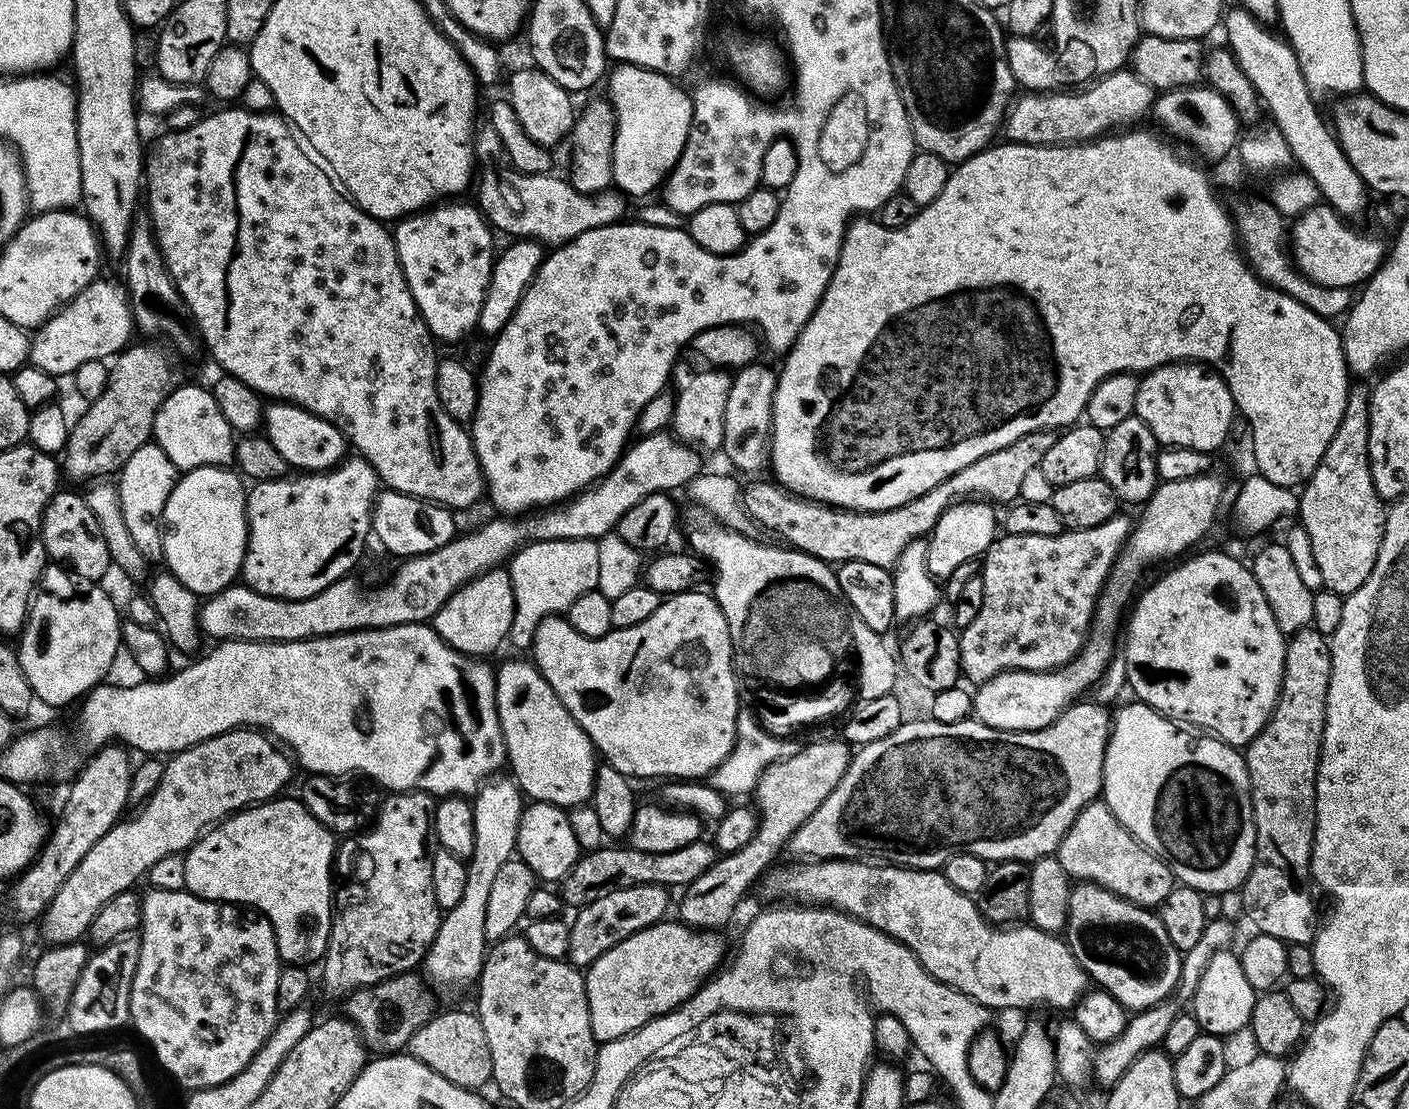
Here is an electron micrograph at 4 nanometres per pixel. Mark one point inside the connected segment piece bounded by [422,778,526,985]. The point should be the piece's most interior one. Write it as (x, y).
(457, 955)

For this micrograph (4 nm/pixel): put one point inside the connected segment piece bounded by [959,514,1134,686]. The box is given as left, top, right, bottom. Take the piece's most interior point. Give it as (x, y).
(1040, 593)

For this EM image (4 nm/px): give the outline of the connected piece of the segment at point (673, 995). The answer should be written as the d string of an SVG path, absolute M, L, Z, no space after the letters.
M661 922L646 930L638 930L638 934L630 934L626 942L618 942L618 946L606 950L606 954L588 965L584 985L590 1006L590 1026L594 1038L600 1044L622 1038L638 1030L646 1022L673 1012L679 1004L689 1000L703 984L707 984L713 973L725 963L724 940L719 931L697 930L679 922L668 923Z

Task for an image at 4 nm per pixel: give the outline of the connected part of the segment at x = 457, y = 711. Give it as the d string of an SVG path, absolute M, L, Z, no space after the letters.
M425 622L423 624L399 624L398 626L390 626L389 628L362 628L359 630L353 630L351 632L340 632L336 636L313 636L310 640L295 640L294 642L278 642L277 644L271 644L270 642L258 642L257 640L221 640L205 654L201 660L196 660L189 666L185 672L176 672L173 676L165 675L163 678L144 678L141 679L141 684L132 684L129 688L119 688L116 684L108 684L109 682L101 682L83 697L80 708L80 740L85 744L89 750L99 750L105 745L111 745L113 742L123 741L129 749L134 750L137 748L140 754L163 754L162 752L168 752L167 754L175 754L186 750L190 746L194 746L198 742L206 742L210 738L214 738L218 734L228 732L231 728L238 728L241 725L251 726L257 730L263 730L267 735L275 738L291 755L294 757L295 763L300 764L305 769L303 770L308 774L315 774L318 776L346 776L349 774L359 774L361 777L367 778L369 781L375 782L381 789L391 790L393 793L397 792L426 792L433 798L439 798L439 796L464 796L460 798L468 798L473 795L487 781L489 778L495 777L496 772L500 767L505 767L506 753L504 745L503 728L500 725L499 710L496 708L496 673L493 665L488 665L480 658L473 658L466 656L464 653L454 650L442 637L438 635L435 628L431 623Z

